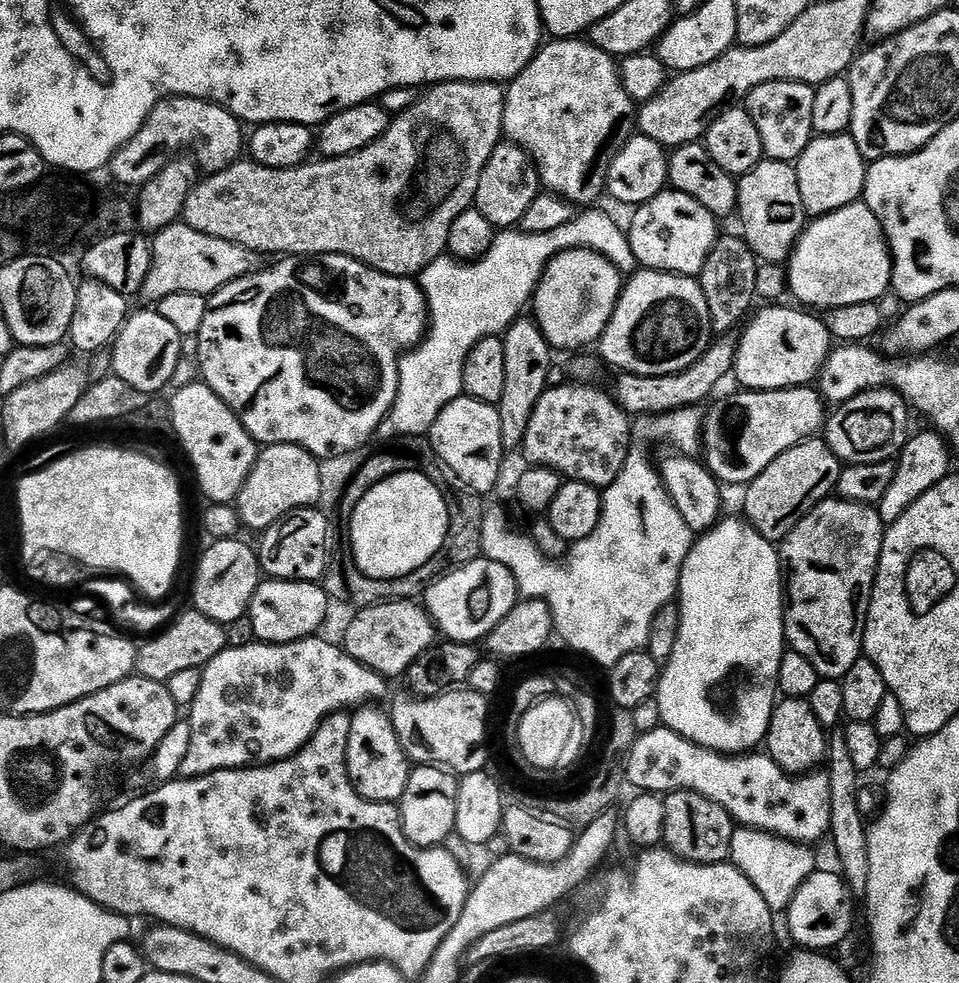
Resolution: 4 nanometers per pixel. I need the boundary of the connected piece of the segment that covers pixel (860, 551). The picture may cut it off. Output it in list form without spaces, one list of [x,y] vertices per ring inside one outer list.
[[[829,498],[814,506],[779,545],[786,589],[784,639],[787,647],[807,658],[822,678],[840,680],[862,659],[864,627],[885,531],[873,505]]]

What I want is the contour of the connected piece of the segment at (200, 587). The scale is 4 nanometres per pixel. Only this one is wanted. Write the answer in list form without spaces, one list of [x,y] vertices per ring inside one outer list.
[[[240,538],[218,540],[209,543],[200,565],[196,568],[196,585],[192,588],[192,596],[196,599],[195,611],[206,614],[211,620],[231,626],[235,620],[244,620],[250,602],[256,593],[256,587],[262,579],[260,557],[257,549],[243,544]]]

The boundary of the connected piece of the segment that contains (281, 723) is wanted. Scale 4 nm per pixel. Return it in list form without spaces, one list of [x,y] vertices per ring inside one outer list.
[[[320,639],[295,640],[289,644],[251,642],[241,648],[229,646],[211,660],[202,670],[202,686],[198,686],[198,698],[194,698],[190,709],[190,750],[182,758],[179,775],[191,778],[221,772],[224,768],[276,764],[305,748],[321,722],[332,713],[380,702],[376,700],[387,694],[389,681],[350,658],[339,643]]]

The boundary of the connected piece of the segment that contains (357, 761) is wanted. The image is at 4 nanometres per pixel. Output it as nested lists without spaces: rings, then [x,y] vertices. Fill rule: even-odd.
[[[364,706],[352,716],[348,743],[348,776],[362,798],[376,804],[397,803],[405,792],[412,764],[400,744],[391,715],[387,711],[379,712],[376,708],[379,707]]]

